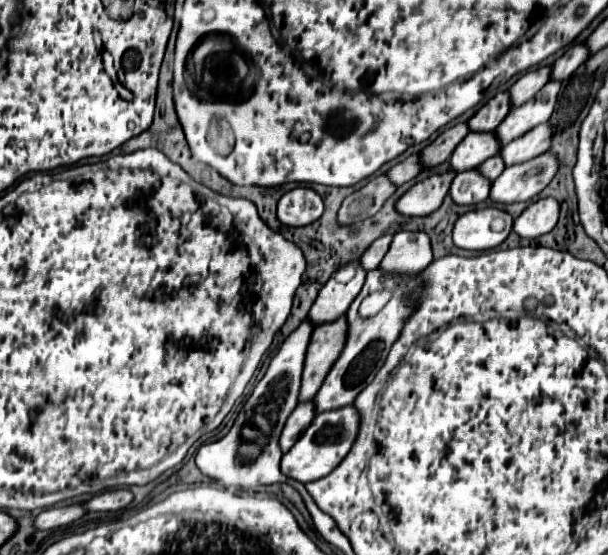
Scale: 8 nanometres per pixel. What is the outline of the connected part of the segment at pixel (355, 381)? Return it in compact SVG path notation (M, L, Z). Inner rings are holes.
M372 269L368 275L366 275L366 283L360 291L360 295L352 301L350 309L346 311L346 321L348 321L348 335L346 335L346 343L344 343L344 349L340 353L340 357L336 359L336 363L332 365L332 369L328 371L320 391L316 393L314 397L314 409L316 413L324 413L324 411L332 411L332 409L340 409L340 407L346 407L350 405L356 395L374 379L374 375L378 373L378 369L384 365L384 359L392 347L392 343L398 339L400 335L400 329L402 329L402 323L404 319L408 317L410 313L410 307L408 303L414 303L414 295L408 295L408 293L414 293L414 289L418 287L418 277L406 277L404 279L398 279L398 277L384 277L380 269ZM382 289L394 289L394 297L382 307L382 311L374 317L360 317L358 315L358 307L360 307L360 301L374 293L374 291L382 291Z

